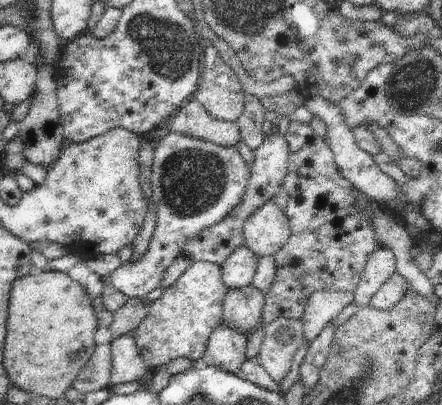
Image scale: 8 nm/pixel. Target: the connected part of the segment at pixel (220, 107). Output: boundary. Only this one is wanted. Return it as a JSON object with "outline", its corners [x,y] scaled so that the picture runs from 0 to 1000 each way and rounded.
{"outline":[[[480,109],[459,114],[455,193],[434,242],[448,244],[484,291],[509,299],[534,299],[552,272],[554,222]]]}

